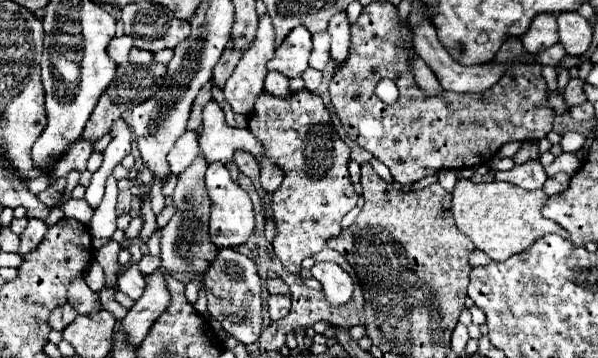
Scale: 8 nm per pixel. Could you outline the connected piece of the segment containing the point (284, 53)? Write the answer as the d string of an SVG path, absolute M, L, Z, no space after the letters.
M296 27L274 51L274 57L268 61L270 71L280 71L286 77L298 77L308 67L308 57L312 51L312 39L306 27Z

